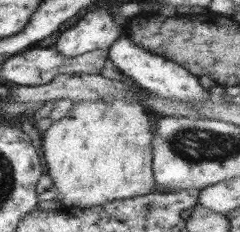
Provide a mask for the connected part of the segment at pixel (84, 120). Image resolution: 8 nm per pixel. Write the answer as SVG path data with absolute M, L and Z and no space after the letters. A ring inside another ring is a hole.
M135 98L74 102L65 117L52 123L41 134L46 173L56 187L55 200L62 208L89 208L109 201L147 195L155 187L151 137L155 120Z

